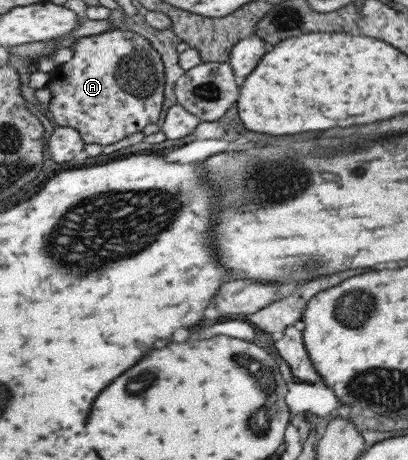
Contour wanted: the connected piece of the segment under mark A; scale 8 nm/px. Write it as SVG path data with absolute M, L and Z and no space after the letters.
M126 28L83 36L73 40L71 60L59 68L59 82L49 82L51 101L45 106L50 119L57 126L75 128L86 144L115 144L147 124L157 123L163 98L163 65L159 53L150 42L136 32Z

